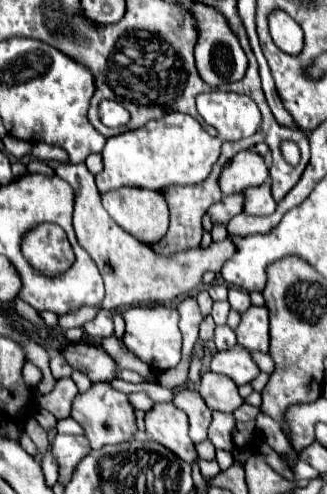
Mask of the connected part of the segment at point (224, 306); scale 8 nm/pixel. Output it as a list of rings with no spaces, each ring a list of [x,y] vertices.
[[[217,301],[213,303],[213,311],[211,311],[211,317],[215,321],[215,325],[225,325],[227,321],[227,315],[229,315],[229,303],[227,301]]]

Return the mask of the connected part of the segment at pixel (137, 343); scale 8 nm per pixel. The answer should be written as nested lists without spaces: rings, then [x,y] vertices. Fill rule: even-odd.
[[[155,305],[155,307],[131,307],[123,313],[125,319],[125,345],[141,357],[151,369],[171,369],[181,360],[181,331],[179,331],[179,315],[177,309]]]

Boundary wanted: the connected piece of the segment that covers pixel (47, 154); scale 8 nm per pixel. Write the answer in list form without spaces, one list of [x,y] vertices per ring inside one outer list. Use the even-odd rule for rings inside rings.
[[[39,141],[39,143],[33,145],[33,155],[37,159],[41,159],[41,161],[51,161],[51,159],[53,161],[61,161],[61,163],[69,161],[69,155],[65,153],[65,149],[57,147],[57,145],[47,145],[43,141]]]

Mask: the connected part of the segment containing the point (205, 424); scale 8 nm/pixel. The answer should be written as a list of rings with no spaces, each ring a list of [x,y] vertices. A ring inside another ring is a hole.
[[[183,389],[175,395],[173,405],[183,409],[189,417],[189,437],[195,443],[205,441],[207,437],[207,429],[211,423],[211,409],[205,405],[203,397],[197,393],[197,389]]]

